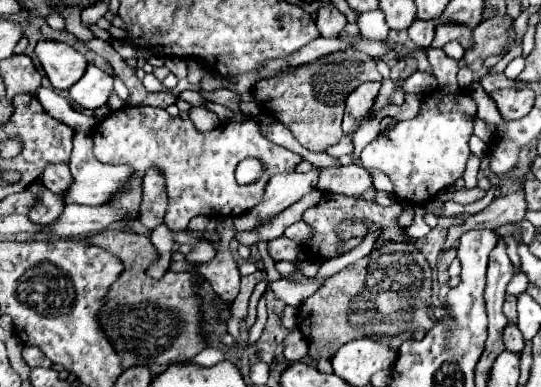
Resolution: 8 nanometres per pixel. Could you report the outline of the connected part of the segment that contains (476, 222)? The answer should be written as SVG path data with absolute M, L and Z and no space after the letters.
M523 190L511 192L507 196L499 196L495 198L483 212L467 216L467 220L463 224L453 224L447 230L447 248L451 248L457 238L461 234L465 234L467 230L473 228L499 228L503 224L519 222L525 216L525 198L523 198Z

